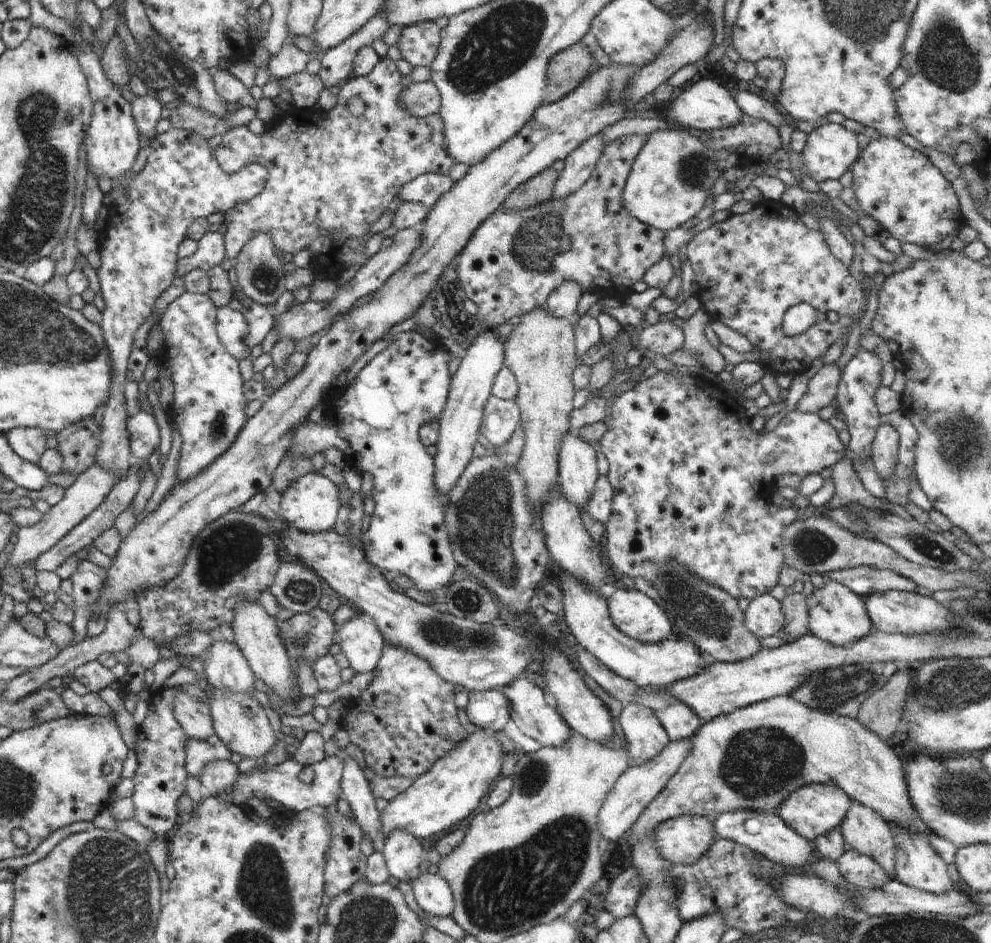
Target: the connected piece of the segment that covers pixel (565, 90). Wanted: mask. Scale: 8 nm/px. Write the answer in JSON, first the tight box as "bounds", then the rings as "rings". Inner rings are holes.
{"bounds":[545,45,591,104],"rings":[[[575,45],[555,54],[548,64],[548,84],[545,104],[550,104],[570,94],[588,76],[591,65],[586,45]]]}

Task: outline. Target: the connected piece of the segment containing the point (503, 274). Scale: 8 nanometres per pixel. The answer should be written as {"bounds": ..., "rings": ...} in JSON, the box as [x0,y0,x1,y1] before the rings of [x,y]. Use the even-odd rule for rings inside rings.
{"bounds":[459,134,666,330],"rings":[[[633,134],[624,135],[610,141],[603,148],[600,158],[592,171],[592,176],[584,183],[584,186],[581,186],[580,190],[577,190],[574,194],[568,195],[563,199],[552,198],[537,207],[532,207],[525,211],[508,211],[502,206],[500,210],[493,212],[484,222],[480,223],[480,226],[478,226],[474,231],[474,234],[468,239],[468,244],[466,244],[460,252],[459,283],[461,289],[466,292],[467,298],[472,300],[472,302],[478,306],[478,313],[475,317],[484,327],[492,328],[493,330],[497,327],[505,328],[510,318],[514,318],[514,316],[521,317],[532,309],[544,305],[548,295],[560,284],[560,282],[567,280],[577,282],[577,285],[580,285],[582,292],[590,290],[595,292],[599,297],[604,294],[605,297],[618,298],[624,302],[624,298],[632,292],[632,286],[634,286],[638,280],[641,280],[646,270],[651,266],[654,266],[665,254],[665,244],[663,243],[663,240],[665,239],[666,233],[645,225],[643,222],[635,219],[621,205],[621,194],[625,187],[629,172],[631,171],[632,163],[636,160],[636,157],[640,154],[641,148],[650,137],[650,135]]]}

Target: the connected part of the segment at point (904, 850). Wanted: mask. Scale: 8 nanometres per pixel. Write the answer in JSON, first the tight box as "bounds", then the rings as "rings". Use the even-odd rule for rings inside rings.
{"bounds":[890,823,958,894],"rings":[[[890,823],[891,831],[895,836],[897,853],[895,858],[895,880],[903,882],[909,887],[920,889],[932,894],[949,893],[958,887],[950,879],[947,871],[947,862],[933,849],[929,838],[922,833],[911,833],[896,823]]]}

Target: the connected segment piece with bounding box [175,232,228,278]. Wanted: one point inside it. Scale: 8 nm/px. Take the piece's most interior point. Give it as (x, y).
(211, 248)

